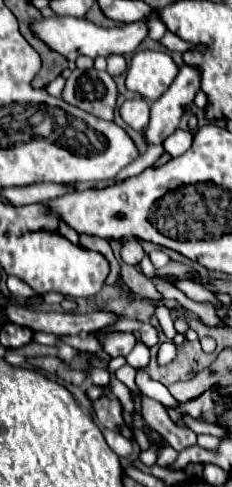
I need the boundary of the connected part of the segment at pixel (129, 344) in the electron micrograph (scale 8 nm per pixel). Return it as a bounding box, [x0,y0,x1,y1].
[98,333,136,357]

